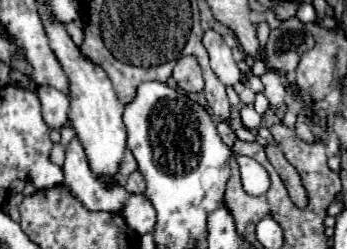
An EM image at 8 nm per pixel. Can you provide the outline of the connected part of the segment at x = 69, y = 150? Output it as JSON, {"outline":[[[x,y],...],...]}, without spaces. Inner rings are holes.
{"outline":[[[72,138],[72,142],[66,146],[66,162],[62,166],[64,170],[64,186],[70,188],[70,192],[92,212],[106,210],[120,214],[124,209],[128,192],[117,181],[114,188],[108,188],[106,182],[108,176],[102,176],[100,180],[92,174],[84,148],[78,138]]]}

